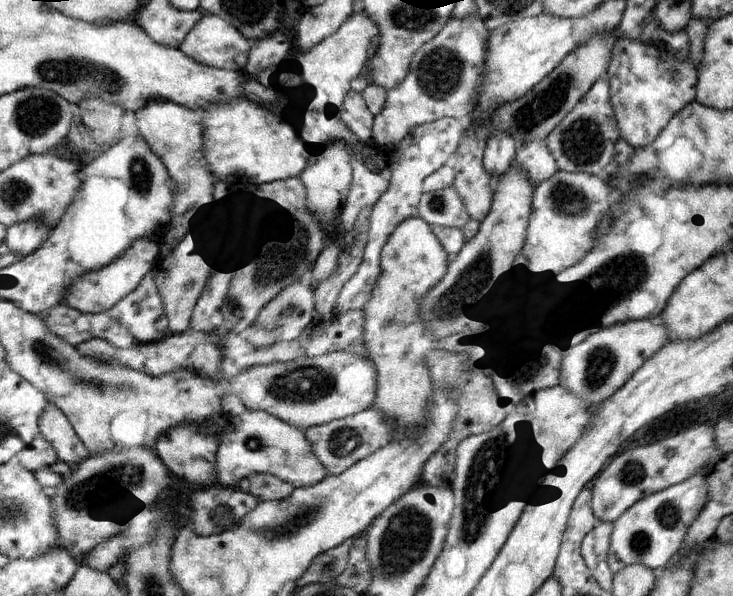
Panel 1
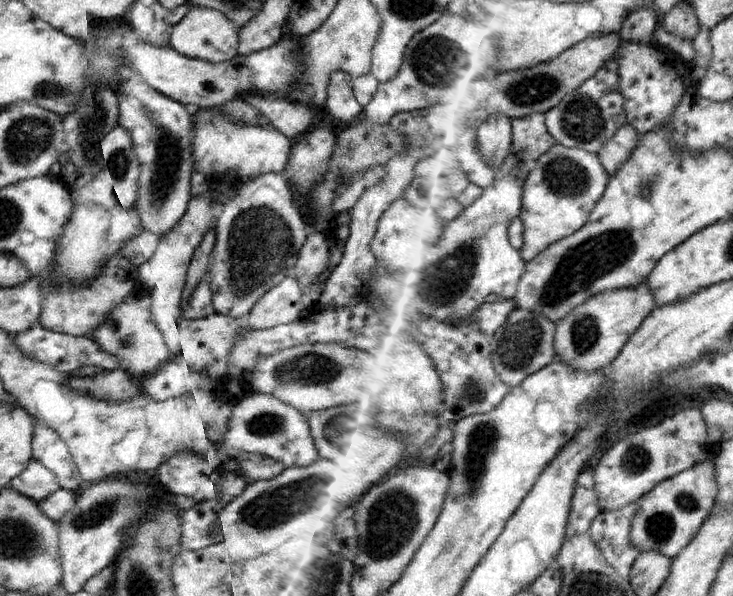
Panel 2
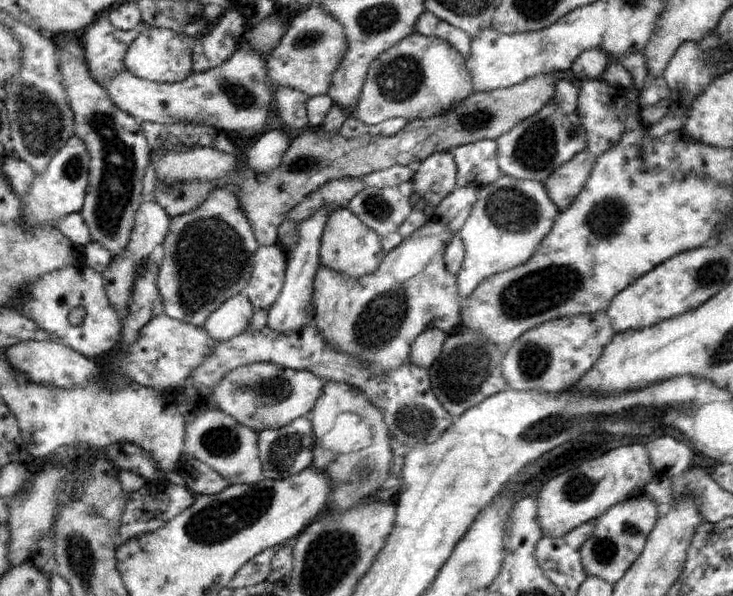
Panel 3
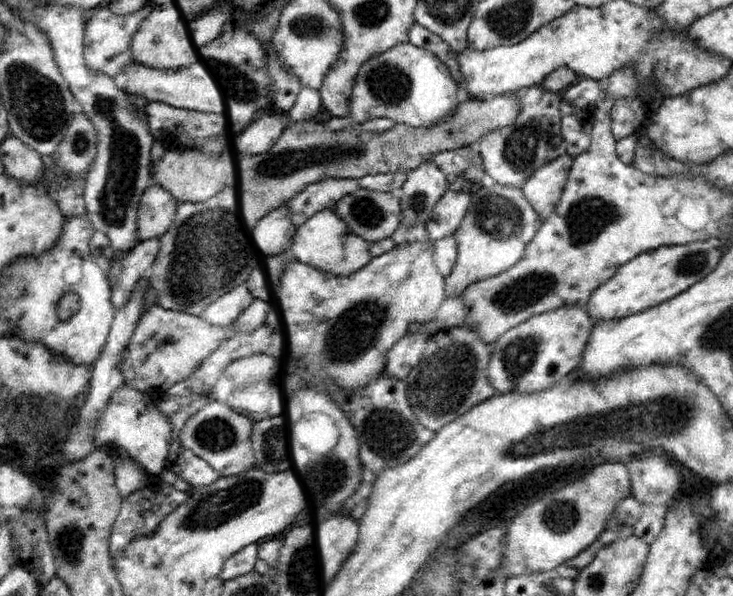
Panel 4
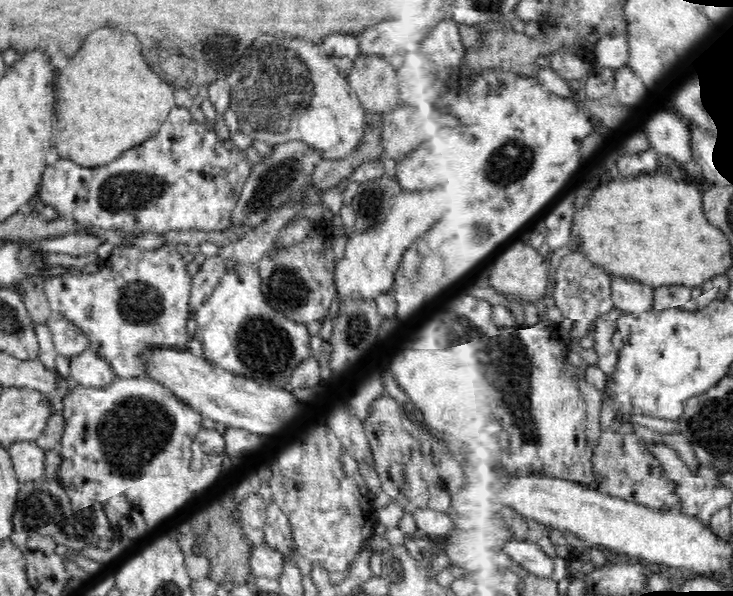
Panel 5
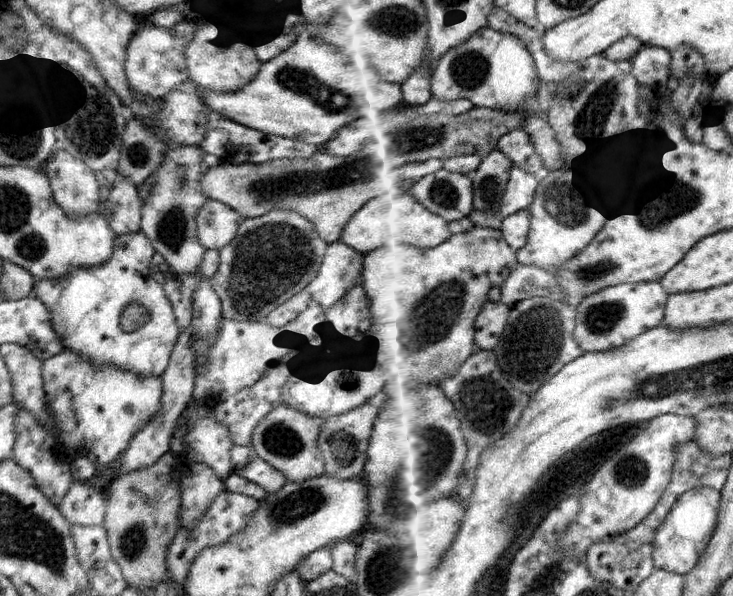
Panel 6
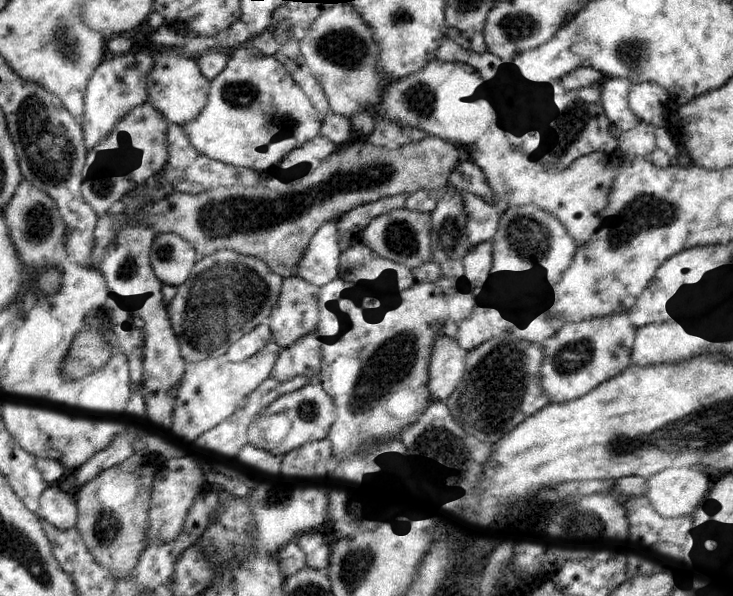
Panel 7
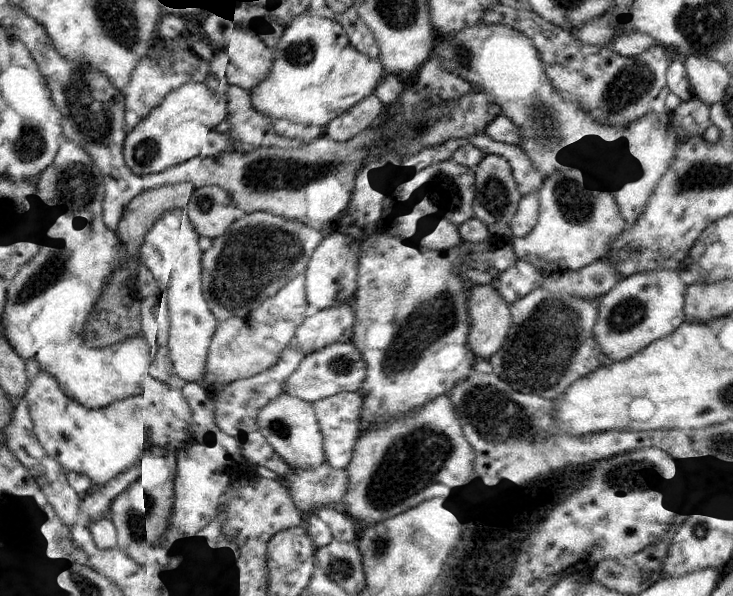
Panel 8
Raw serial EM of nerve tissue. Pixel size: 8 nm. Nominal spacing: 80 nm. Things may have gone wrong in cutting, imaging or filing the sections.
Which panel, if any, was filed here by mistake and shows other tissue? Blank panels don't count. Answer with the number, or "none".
5

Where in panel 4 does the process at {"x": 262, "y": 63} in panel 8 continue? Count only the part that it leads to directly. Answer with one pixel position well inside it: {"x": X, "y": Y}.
{"x": 172, "y": 38}

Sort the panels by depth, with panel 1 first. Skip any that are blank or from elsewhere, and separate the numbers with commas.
1, 2, 3, 4, 6, 7, 8

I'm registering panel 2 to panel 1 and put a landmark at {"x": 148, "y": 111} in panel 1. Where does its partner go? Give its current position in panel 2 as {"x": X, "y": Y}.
{"x": 133, "y": 106}

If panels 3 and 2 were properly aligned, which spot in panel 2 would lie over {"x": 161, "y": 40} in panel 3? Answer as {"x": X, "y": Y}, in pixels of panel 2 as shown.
{"x": 209, "y": 19}

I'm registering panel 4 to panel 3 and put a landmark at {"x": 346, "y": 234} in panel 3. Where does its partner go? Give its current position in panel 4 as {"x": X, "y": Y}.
{"x": 328, "y": 237}

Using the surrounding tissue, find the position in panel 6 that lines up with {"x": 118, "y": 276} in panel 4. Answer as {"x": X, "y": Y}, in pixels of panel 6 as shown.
{"x": 179, "y": 290}

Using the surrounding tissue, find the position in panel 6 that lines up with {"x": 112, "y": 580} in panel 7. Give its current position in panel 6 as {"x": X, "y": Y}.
{"x": 135, "y": 581}

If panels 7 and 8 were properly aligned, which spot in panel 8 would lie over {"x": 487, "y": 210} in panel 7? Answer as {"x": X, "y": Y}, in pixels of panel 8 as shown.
{"x": 530, "y": 167}

